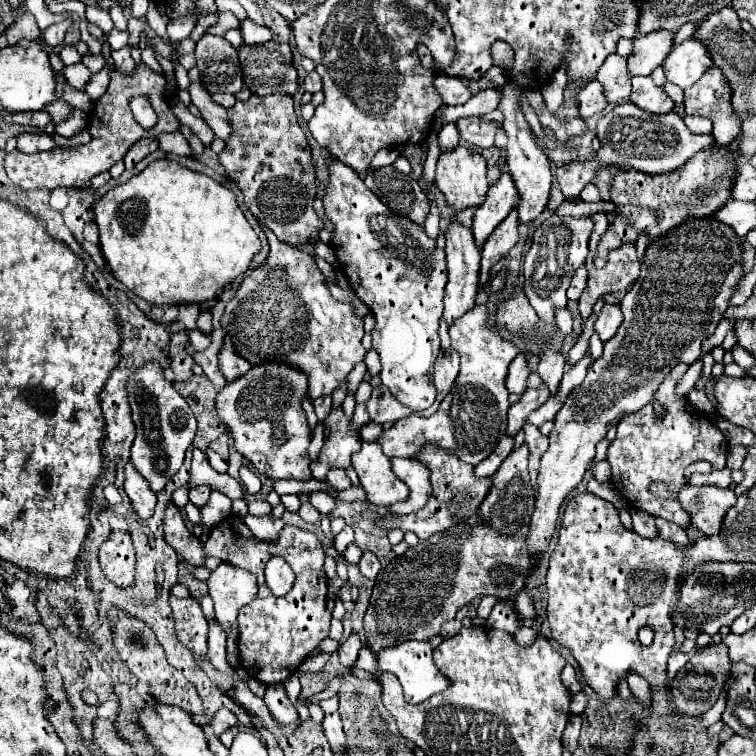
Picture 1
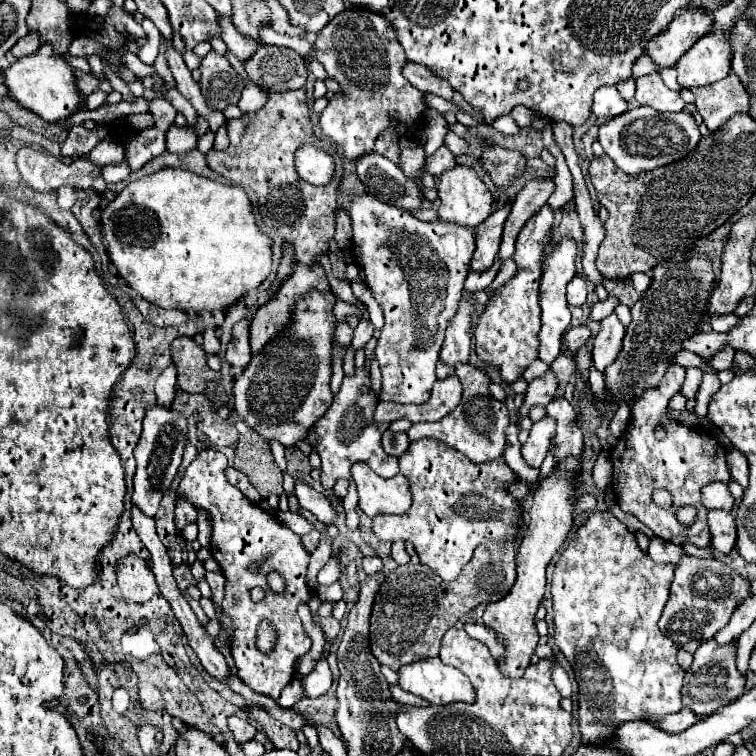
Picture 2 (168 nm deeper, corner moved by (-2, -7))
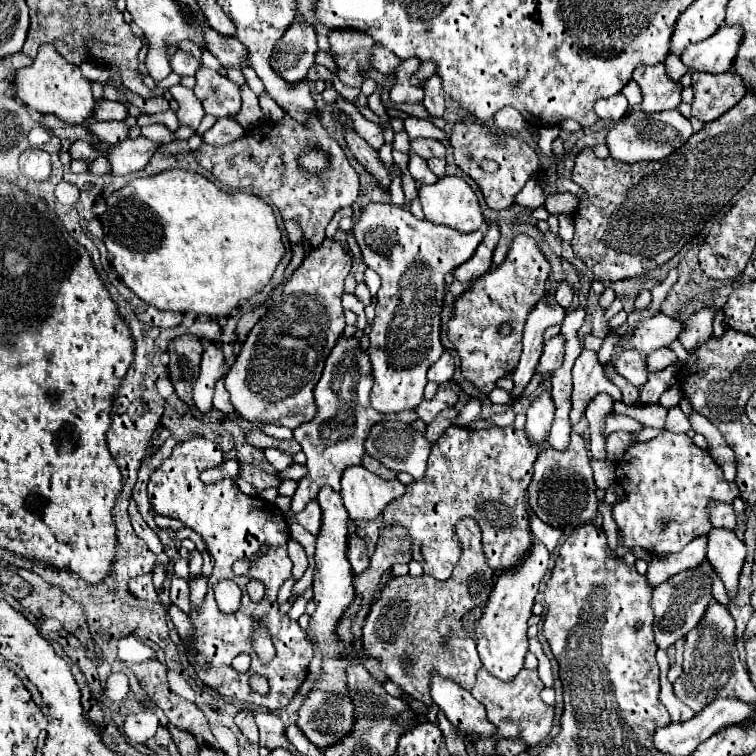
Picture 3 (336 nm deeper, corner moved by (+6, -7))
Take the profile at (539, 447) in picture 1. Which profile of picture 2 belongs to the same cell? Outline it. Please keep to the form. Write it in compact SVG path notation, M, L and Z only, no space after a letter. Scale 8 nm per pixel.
M510 423L506 429L506 447L503 453L503 457L510 467L510 469L518 475L520 479L524 479L526 483L534 483L540 475L538 469L532 469L525 465L526 462L521 455L521 443L518 440L518 425Z

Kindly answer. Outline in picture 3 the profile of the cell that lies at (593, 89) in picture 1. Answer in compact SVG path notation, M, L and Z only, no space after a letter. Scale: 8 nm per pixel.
M622 93L602 99L602 101L596 101L596 105L594 105L594 111L598 113L598 117L610 119L610 121L620 121L626 115L626 109L628 109L628 101Z

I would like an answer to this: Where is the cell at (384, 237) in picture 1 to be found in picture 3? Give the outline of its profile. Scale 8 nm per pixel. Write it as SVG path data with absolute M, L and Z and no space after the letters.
M370 203L354 225L364 263L382 277L378 291L376 317L370 331L370 359L374 385L370 399L380 413L414 409L422 401L428 383L426 371L444 353L440 343L440 309L444 297L444 275L468 261L484 231L460 235L450 227L418 221L408 209L396 205Z

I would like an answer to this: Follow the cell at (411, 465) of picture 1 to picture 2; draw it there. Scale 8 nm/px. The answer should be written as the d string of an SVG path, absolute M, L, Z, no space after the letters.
M366 369L354 371L354 377L344 377L342 387L340 387L338 395L334 397L330 409L314 425L314 429L316 429L318 437L320 437L316 449L320 453L320 481L324 489L332 489L334 483L336 483L336 479L340 479L340 477L350 479L350 467L356 461L368 463L380 477L394 477L394 475L398 475L398 471L400 471L398 469L398 459L386 455L384 449L382 449L382 445L380 445L382 431L388 425L380 427L372 419L376 403L378 403L378 399L370 391L368 371Z

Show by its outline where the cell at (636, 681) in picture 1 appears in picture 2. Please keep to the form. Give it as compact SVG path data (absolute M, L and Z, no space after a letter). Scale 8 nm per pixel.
M688 707L680 709L678 713L670 713L670 715L664 715L662 719L652 721L652 725L660 727L662 731L668 731L668 733L682 733L688 727L692 727L694 723L696 723L696 715Z

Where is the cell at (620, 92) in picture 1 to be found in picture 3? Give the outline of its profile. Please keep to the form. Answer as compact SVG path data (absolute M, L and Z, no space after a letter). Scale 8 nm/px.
M632 79L624 89L622 89L622 93L626 95L626 99L628 99L628 103L634 107L634 105L638 105L638 103L642 103L642 91L640 91L640 87L638 87L638 83Z

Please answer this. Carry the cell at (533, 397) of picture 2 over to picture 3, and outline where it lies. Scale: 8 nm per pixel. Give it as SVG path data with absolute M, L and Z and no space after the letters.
M562 333L544 341L544 353L542 353L540 365L538 365L540 373L554 371L556 367L560 367L562 359L564 359L564 343L566 343L566 339L564 339Z

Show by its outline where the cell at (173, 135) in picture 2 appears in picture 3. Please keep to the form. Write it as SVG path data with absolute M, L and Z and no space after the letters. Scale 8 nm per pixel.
M176 85L176 87L170 87L170 93L174 95L174 99L180 105L180 109L176 113L180 119L180 125L190 125L192 129L196 129L206 113L204 113L202 103L196 99L194 91L186 89L184 85Z

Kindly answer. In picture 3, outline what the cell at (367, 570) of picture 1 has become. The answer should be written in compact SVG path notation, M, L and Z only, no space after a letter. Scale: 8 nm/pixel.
M352 533L352 535L348 535L348 543L346 543L346 545L348 545L346 557L348 557L348 561L350 561L352 573L356 575L356 573L366 571L366 569L368 569L368 565L370 565L370 557L368 557L366 541L364 541L360 535Z

